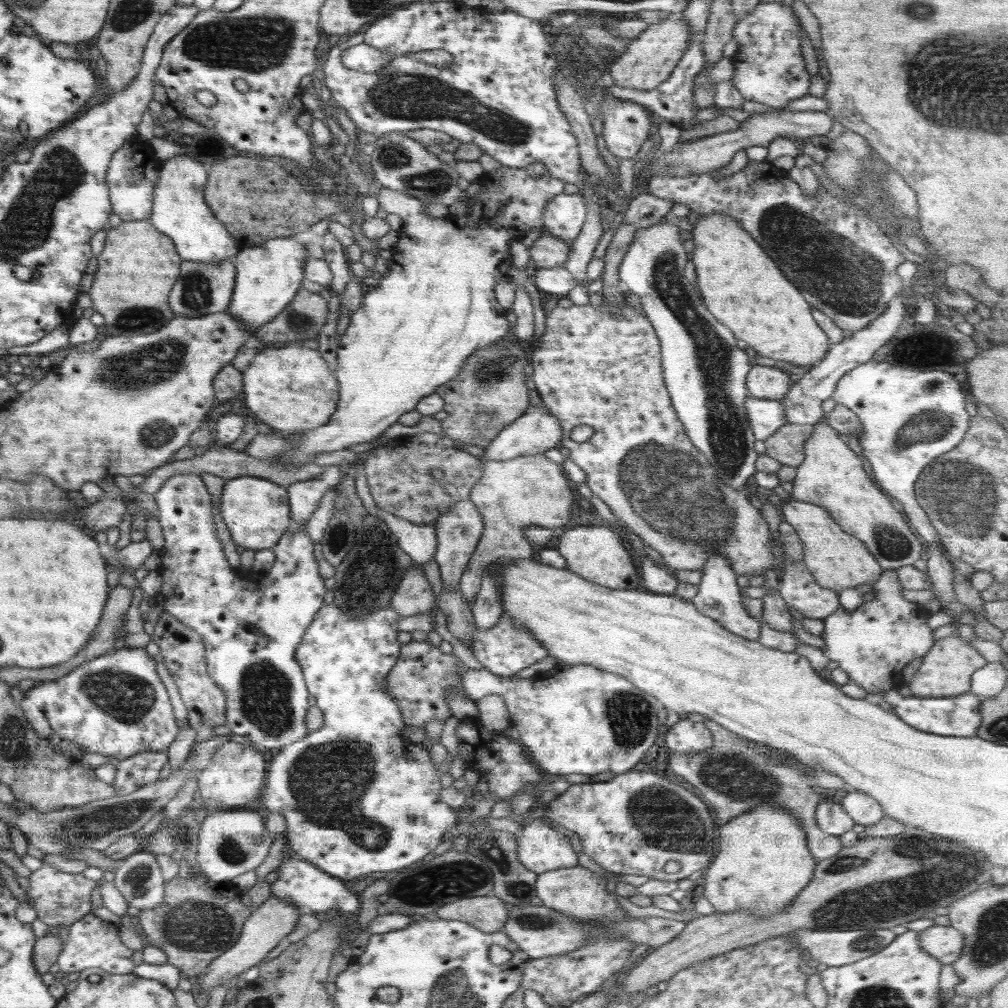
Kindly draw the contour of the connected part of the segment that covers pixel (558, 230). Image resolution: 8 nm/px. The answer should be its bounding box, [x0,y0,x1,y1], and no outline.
[542,193,586,244]

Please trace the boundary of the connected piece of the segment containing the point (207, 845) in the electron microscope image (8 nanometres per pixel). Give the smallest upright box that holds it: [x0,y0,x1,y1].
[194,809,275,884]

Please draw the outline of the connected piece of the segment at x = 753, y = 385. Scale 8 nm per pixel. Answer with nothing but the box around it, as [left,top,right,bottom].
[746,365,794,401]

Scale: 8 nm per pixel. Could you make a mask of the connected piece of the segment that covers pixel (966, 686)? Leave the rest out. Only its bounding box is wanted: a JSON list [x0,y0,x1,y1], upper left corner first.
[908,634,987,697]

